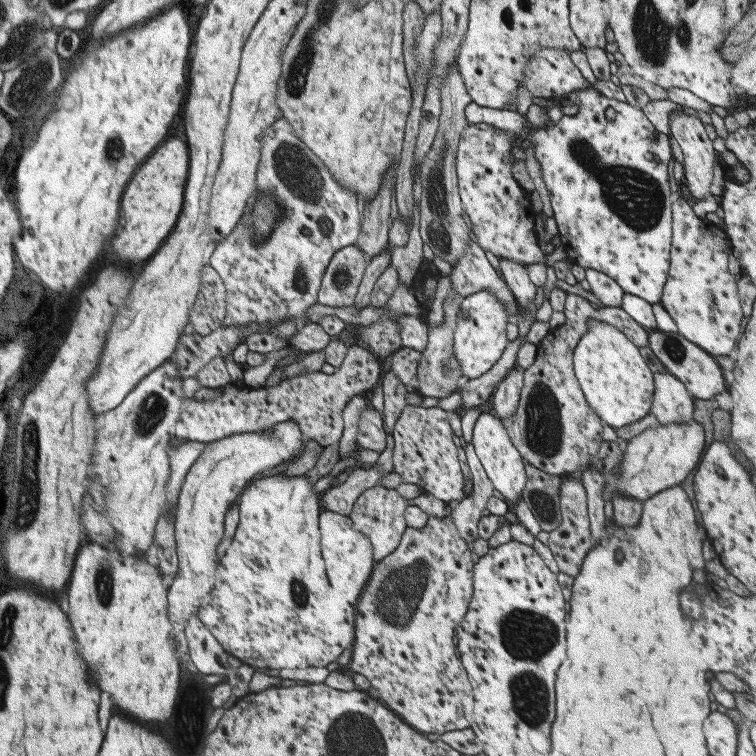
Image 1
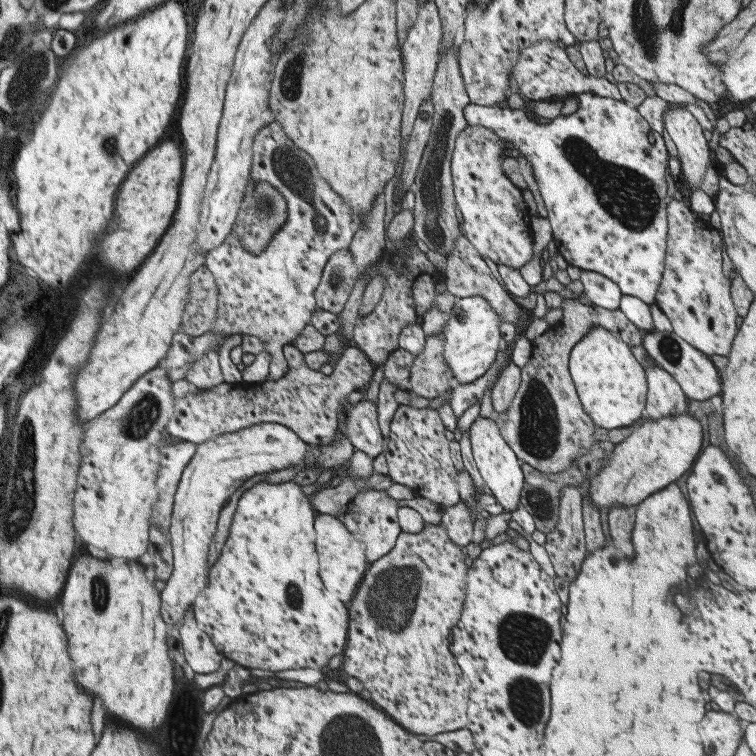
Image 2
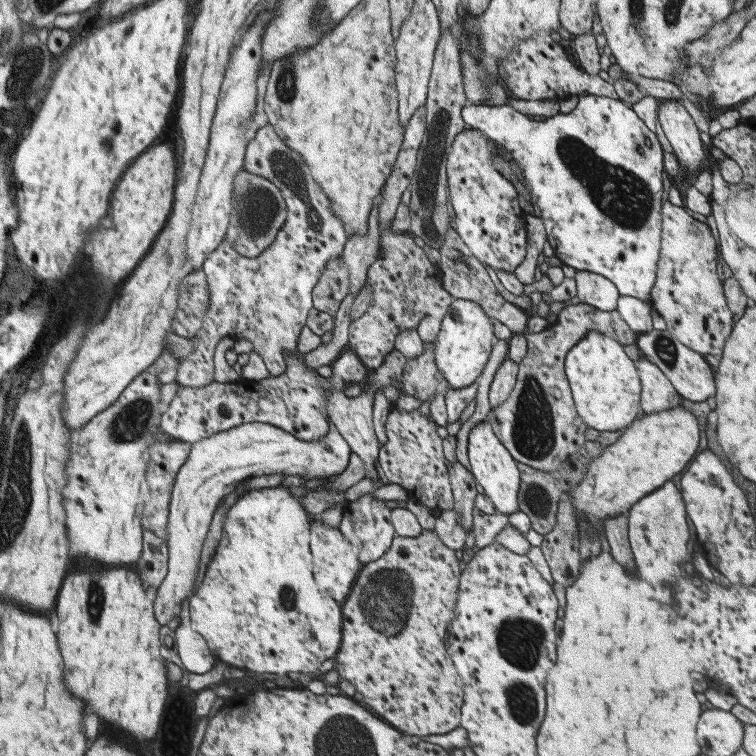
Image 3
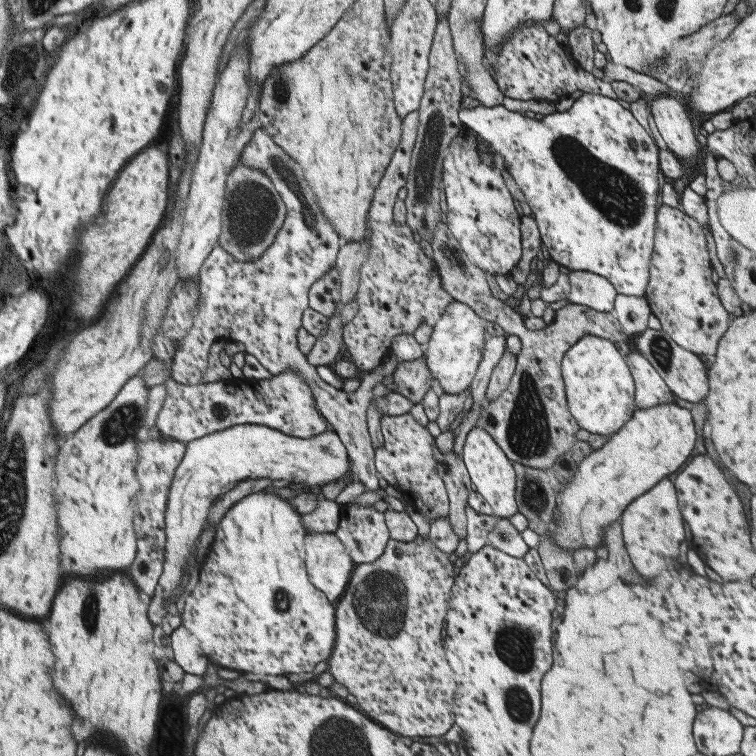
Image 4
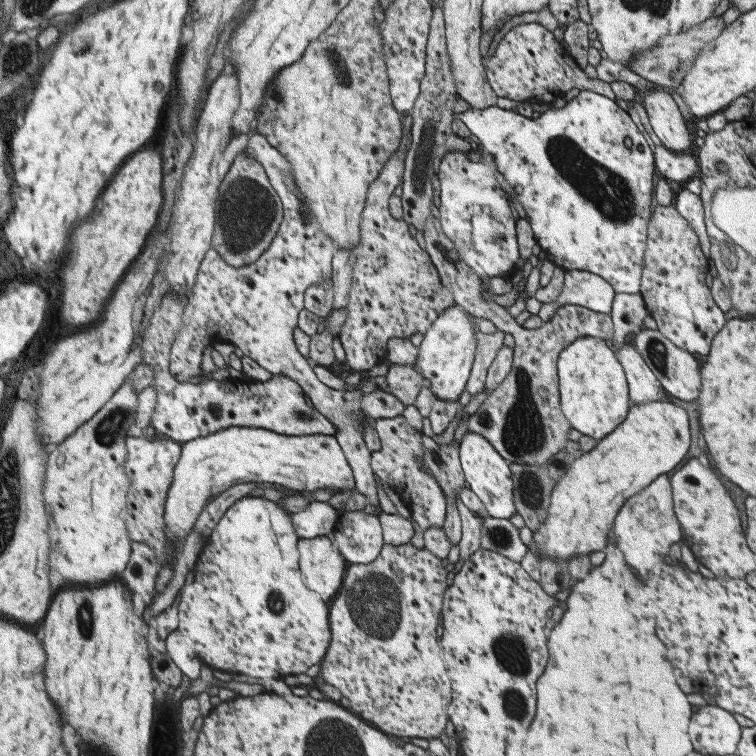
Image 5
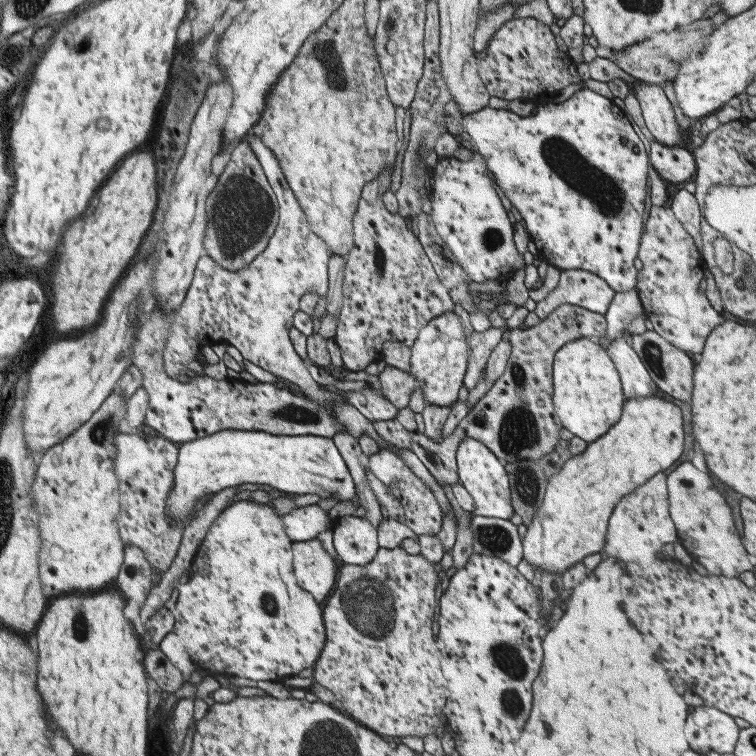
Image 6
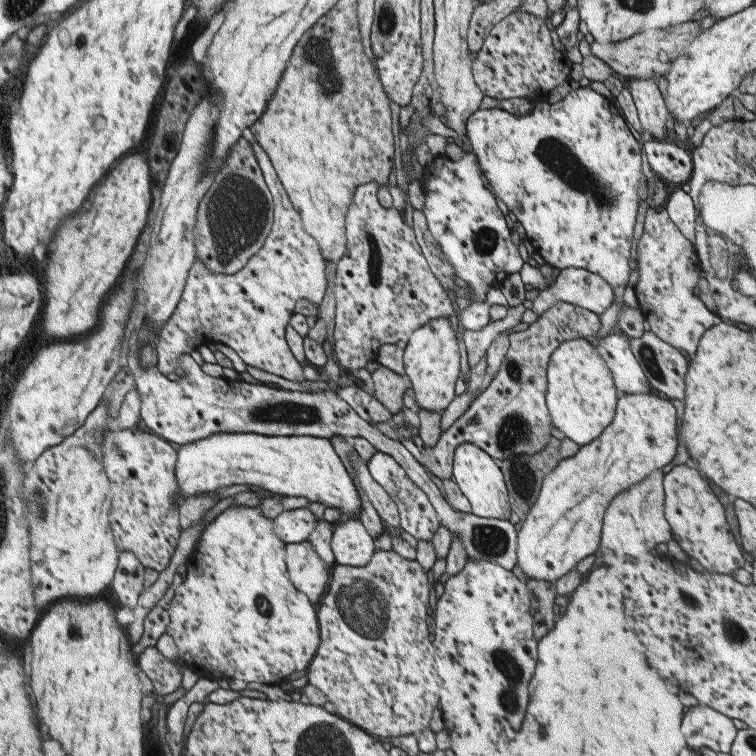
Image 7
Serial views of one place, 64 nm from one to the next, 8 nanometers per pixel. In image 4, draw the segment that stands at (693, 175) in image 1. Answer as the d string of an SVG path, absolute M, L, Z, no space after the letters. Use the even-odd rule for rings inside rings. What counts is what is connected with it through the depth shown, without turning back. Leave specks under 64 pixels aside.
M667 94L649 96L649 110L655 122L659 136L663 138L663 146L667 146L675 156L693 160L701 146L697 144L697 136L693 136L693 128L685 114L685 106Z

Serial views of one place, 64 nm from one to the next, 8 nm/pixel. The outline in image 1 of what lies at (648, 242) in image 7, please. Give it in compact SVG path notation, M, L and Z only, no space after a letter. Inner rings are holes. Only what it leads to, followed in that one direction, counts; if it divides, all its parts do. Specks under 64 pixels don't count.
M675 198L671 204L671 238L669 238L669 272L667 280L663 284L659 304L663 310L671 316L671 320L677 326L677 334L681 334L687 342L693 342L697 348L711 354L711 358L717 356L731 356L737 348L737 338L741 334L741 310L737 300L737 288L735 288L735 276L727 274L727 256L731 250L731 244L727 236L723 234L723 228L719 230L707 222L705 218L699 218L693 208L681 198Z

